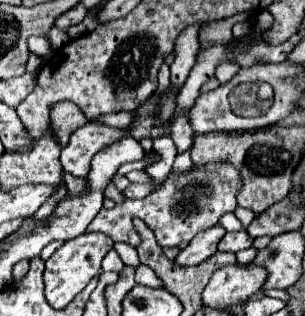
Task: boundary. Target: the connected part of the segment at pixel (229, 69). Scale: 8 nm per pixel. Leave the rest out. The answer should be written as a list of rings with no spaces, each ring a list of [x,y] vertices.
[[[227,61],[217,67],[215,77],[220,83],[225,83],[231,79],[239,69],[240,67],[237,63]]]

